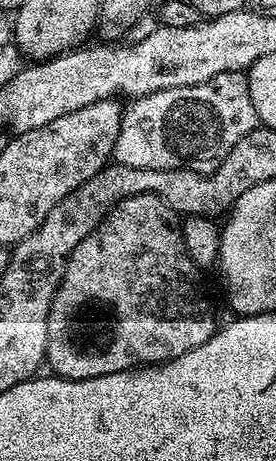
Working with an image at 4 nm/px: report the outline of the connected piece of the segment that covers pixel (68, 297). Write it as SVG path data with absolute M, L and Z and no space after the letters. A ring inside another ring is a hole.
M135 194L122 200L104 217L104 223L90 236L86 236L86 240L82 240L82 244L78 244L78 248L74 248L74 252L68 257L64 278L60 281L56 299L52 302L52 315L48 318L46 362L49 367L52 365L51 373L61 378L97 378L123 370L134 370L137 366L155 366L158 362L169 362L190 352L190 348L198 348L198 344L206 344L206 340L210 340L210 336L216 333L218 321L212 315L212 306L200 287L200 274L201 271L192 263L184 247L176 211L168 207L159 194Z

